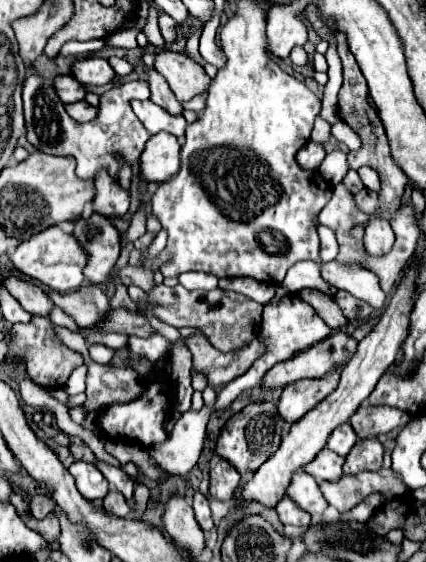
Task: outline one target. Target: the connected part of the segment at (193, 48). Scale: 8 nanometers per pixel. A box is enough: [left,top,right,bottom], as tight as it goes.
[185,28,205,64]

